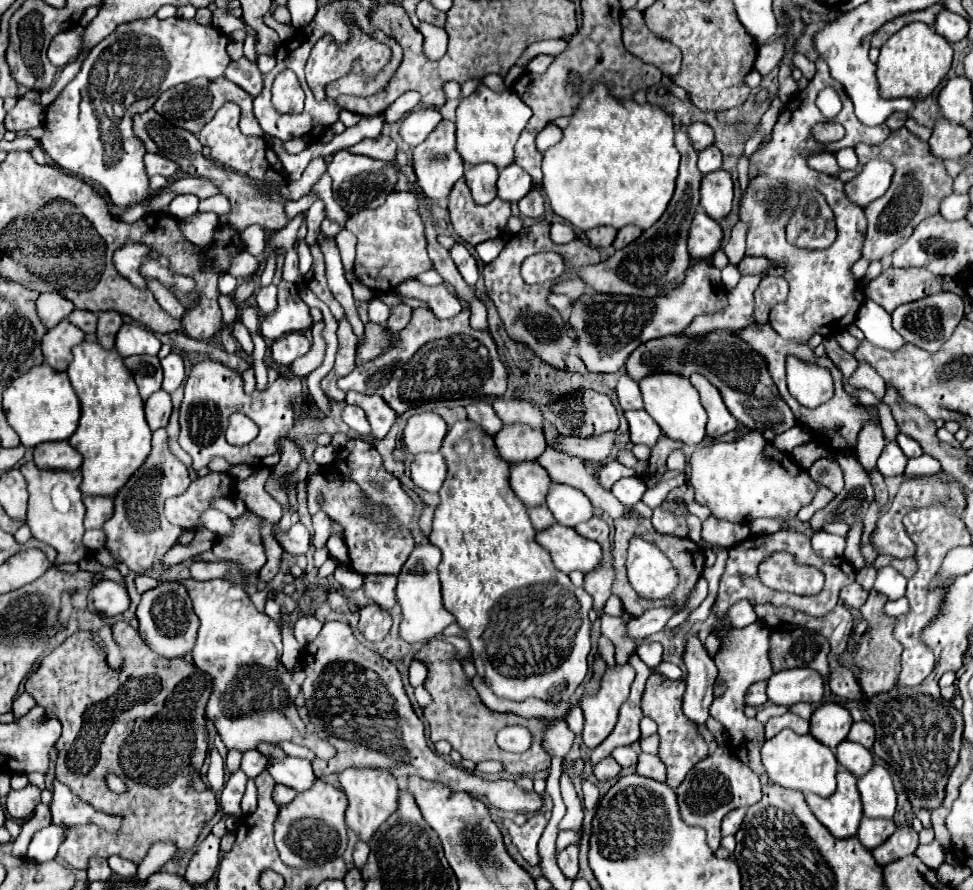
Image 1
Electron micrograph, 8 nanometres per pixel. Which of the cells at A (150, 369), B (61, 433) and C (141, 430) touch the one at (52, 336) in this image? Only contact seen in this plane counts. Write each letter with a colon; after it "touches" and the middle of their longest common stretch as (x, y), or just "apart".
A: apart
B: touches (53, 367)
C: touches (71, 353)

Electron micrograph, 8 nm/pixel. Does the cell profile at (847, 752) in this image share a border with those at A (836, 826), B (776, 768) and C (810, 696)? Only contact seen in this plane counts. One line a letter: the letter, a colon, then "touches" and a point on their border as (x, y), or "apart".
A: touches (849, 771)
B: touches (837, 759)
C: apart

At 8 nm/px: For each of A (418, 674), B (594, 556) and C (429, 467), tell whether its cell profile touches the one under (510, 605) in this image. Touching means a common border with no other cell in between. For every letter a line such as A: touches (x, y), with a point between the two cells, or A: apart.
A: apart
B: touches (549, 555)
C: touches (446, 469)

